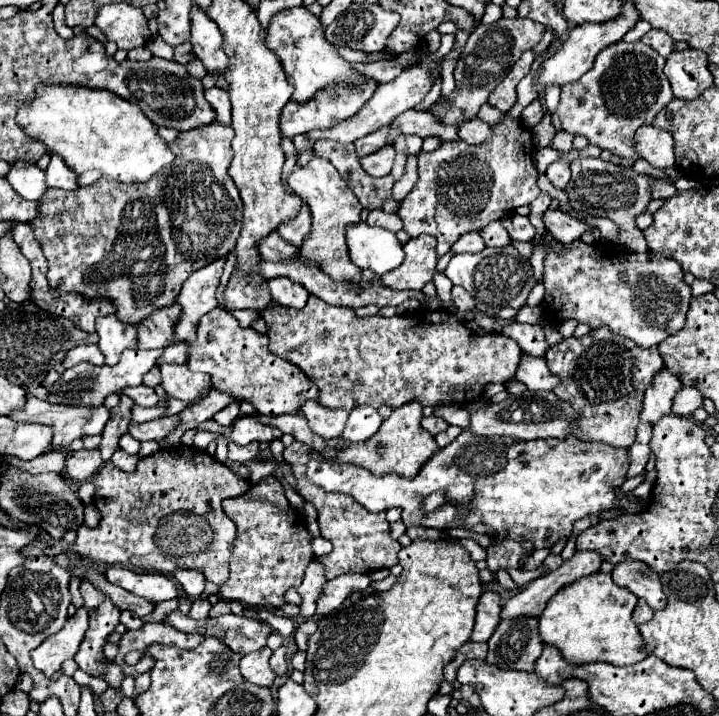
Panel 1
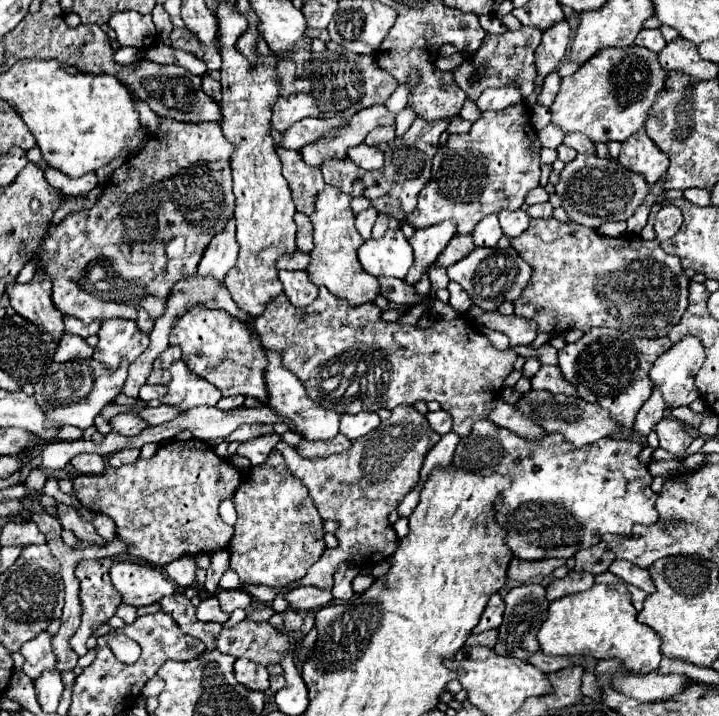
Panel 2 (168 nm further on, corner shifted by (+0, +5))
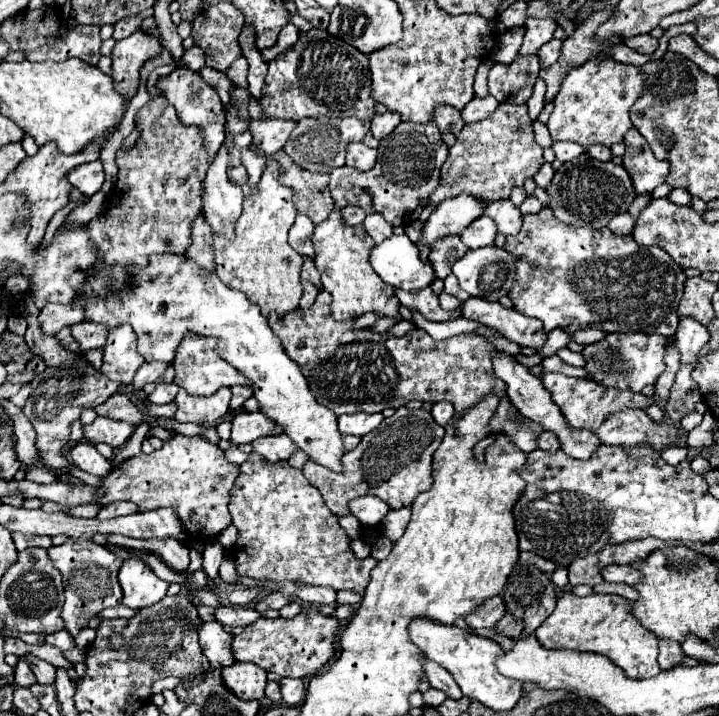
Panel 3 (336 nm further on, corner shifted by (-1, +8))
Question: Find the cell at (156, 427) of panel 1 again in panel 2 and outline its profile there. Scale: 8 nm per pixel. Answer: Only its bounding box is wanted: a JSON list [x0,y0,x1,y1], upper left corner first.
[111,414,149,436]

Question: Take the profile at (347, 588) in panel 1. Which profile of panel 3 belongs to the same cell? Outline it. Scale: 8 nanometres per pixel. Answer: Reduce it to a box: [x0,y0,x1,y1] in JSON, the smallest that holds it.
[254,593,290,613]

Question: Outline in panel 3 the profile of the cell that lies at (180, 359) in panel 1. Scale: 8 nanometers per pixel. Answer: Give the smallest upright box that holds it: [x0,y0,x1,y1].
[132,361,168,389]

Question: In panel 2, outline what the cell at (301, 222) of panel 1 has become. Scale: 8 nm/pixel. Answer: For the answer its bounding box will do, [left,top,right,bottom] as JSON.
[295,212,313,252]

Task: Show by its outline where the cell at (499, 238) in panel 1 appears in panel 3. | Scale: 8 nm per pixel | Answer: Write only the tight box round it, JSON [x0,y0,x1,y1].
[460,217,496,249]

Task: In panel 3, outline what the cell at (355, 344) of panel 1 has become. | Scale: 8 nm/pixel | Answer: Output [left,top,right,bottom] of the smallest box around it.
[268,291,544,453]

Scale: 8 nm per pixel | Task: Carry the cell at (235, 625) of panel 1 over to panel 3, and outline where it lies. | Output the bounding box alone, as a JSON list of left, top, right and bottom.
[232,607,340,677]

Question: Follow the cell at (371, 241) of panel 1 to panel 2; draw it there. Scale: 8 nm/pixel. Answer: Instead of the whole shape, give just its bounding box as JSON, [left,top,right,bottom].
[357,230,413,280]

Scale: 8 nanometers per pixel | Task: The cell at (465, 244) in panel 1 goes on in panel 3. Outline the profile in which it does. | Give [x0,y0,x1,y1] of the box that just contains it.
[428,235,468,279]

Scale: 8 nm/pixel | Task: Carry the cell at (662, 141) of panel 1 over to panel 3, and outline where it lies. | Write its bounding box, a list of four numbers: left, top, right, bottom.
[624,127,668,195]

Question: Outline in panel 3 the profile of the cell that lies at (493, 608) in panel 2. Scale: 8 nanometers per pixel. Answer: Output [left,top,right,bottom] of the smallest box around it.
[464,595,506,629]

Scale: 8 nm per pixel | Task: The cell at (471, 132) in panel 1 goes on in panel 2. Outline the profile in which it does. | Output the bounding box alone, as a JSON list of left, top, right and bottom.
[447,116,471,134]

